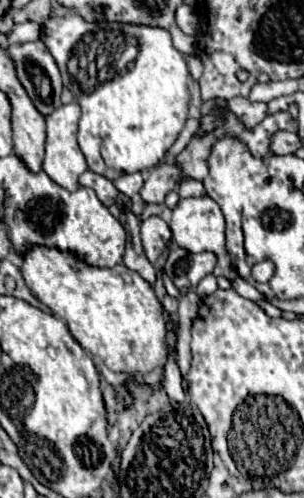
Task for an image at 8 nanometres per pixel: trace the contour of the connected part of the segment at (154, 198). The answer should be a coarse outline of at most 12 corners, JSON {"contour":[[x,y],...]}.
{"contour":[[157,165],[141,189],[143,203],[163,203],[179,169]]}

